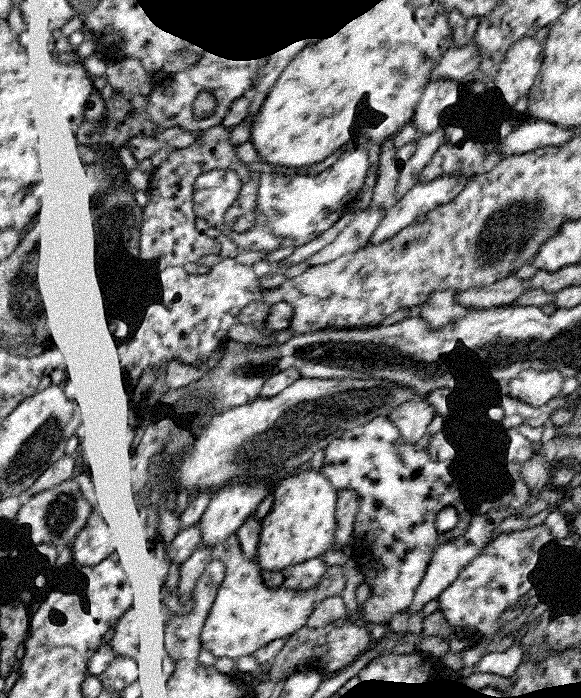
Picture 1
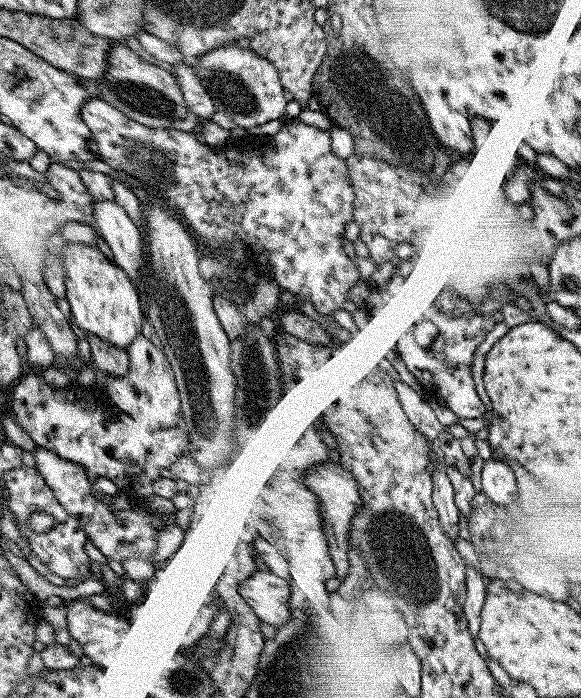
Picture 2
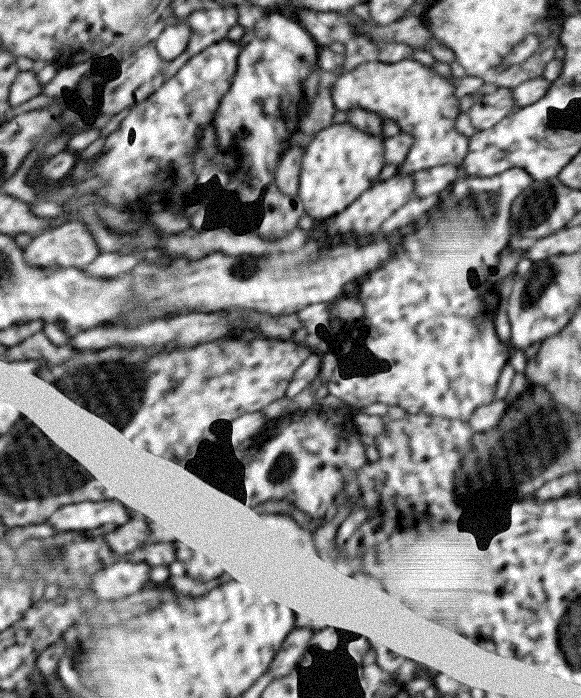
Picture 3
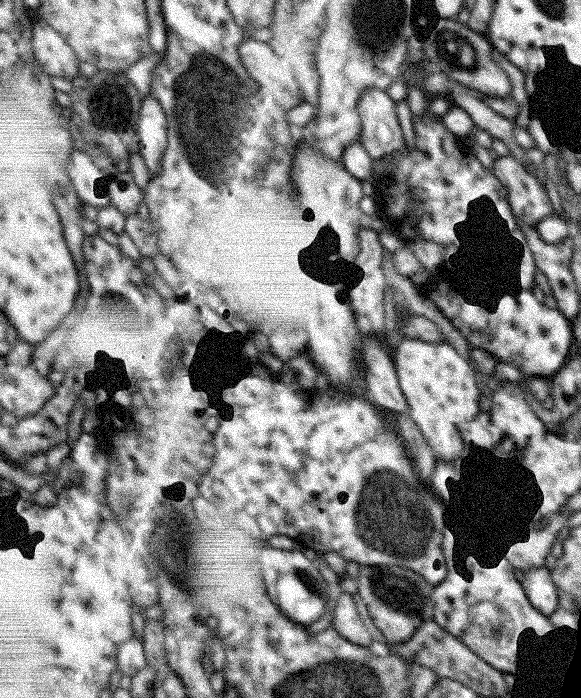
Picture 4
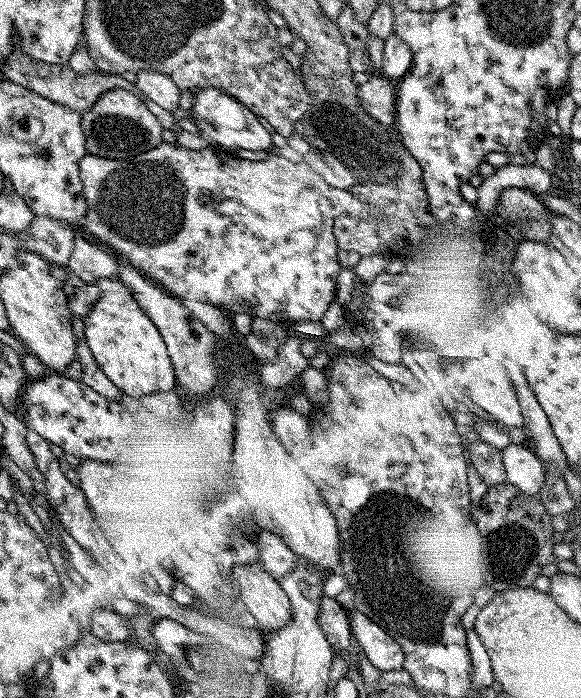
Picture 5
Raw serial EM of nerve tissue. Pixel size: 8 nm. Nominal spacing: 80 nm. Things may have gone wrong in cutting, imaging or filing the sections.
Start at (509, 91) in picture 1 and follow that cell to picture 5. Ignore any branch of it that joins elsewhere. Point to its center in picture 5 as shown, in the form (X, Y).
(579, 600)

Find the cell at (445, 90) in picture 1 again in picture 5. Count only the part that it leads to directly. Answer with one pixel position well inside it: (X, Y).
(524, 470)

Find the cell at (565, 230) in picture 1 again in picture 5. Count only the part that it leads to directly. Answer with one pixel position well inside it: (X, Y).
(375, 644)

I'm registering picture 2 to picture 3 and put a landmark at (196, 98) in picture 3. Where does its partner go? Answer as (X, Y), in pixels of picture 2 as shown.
(95, 498)

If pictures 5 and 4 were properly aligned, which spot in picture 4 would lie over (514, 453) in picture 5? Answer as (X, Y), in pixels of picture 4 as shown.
(96, 204)

